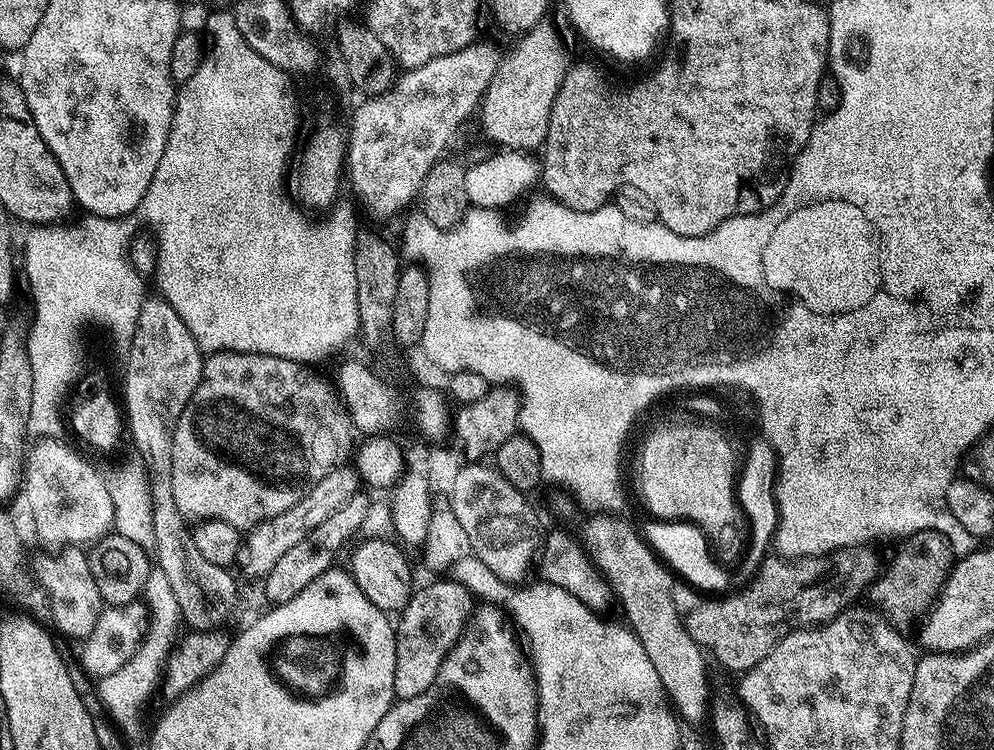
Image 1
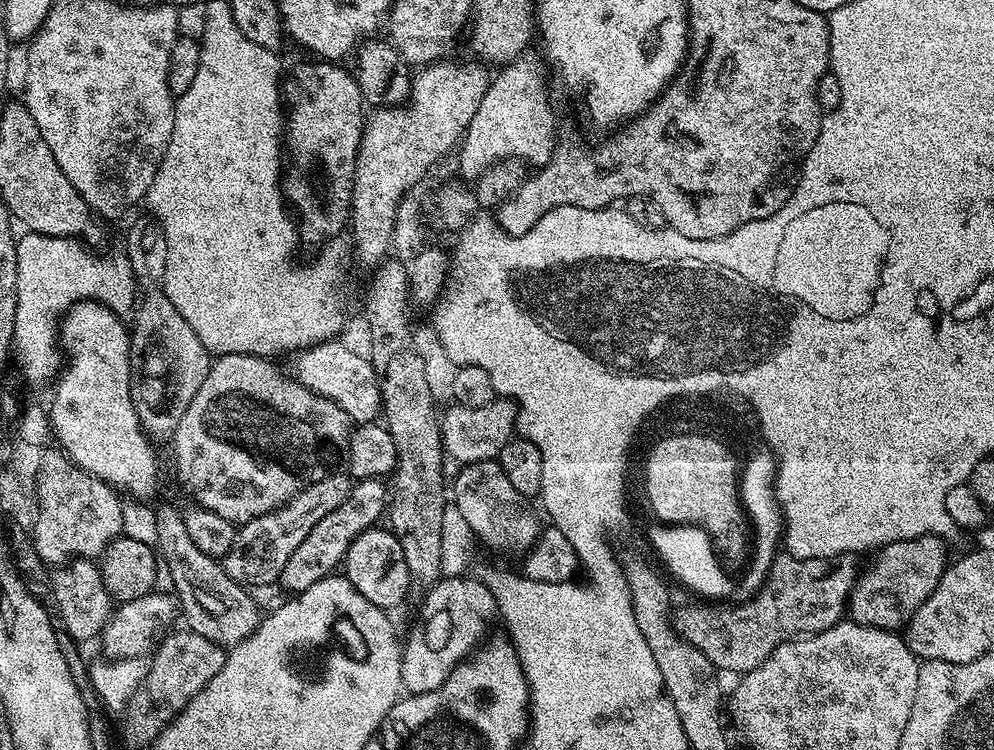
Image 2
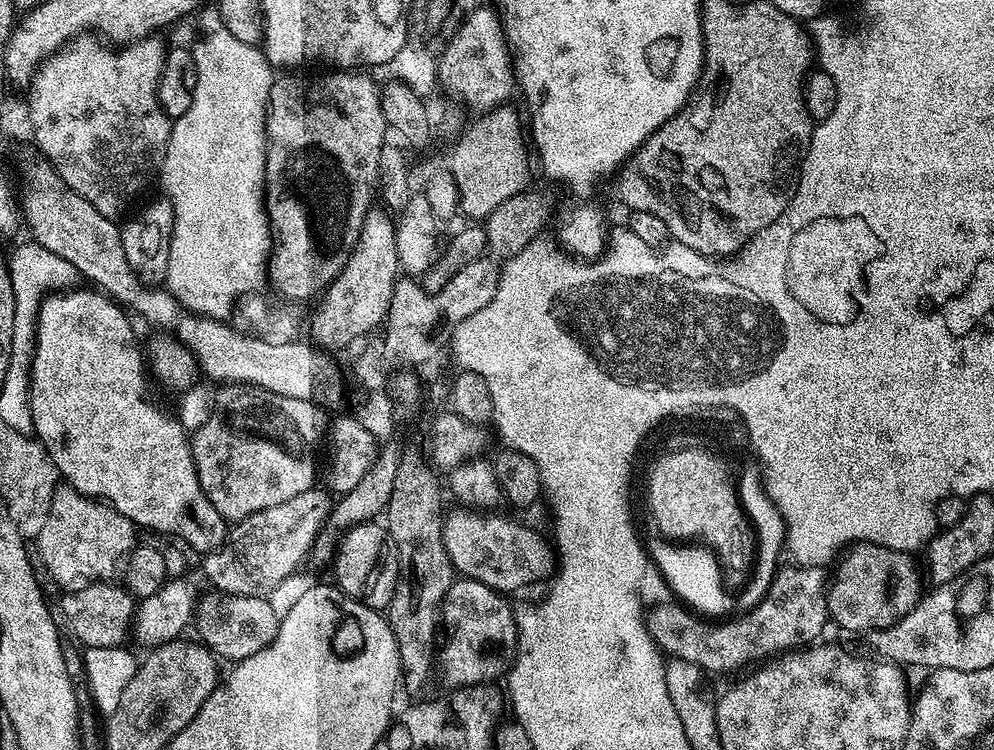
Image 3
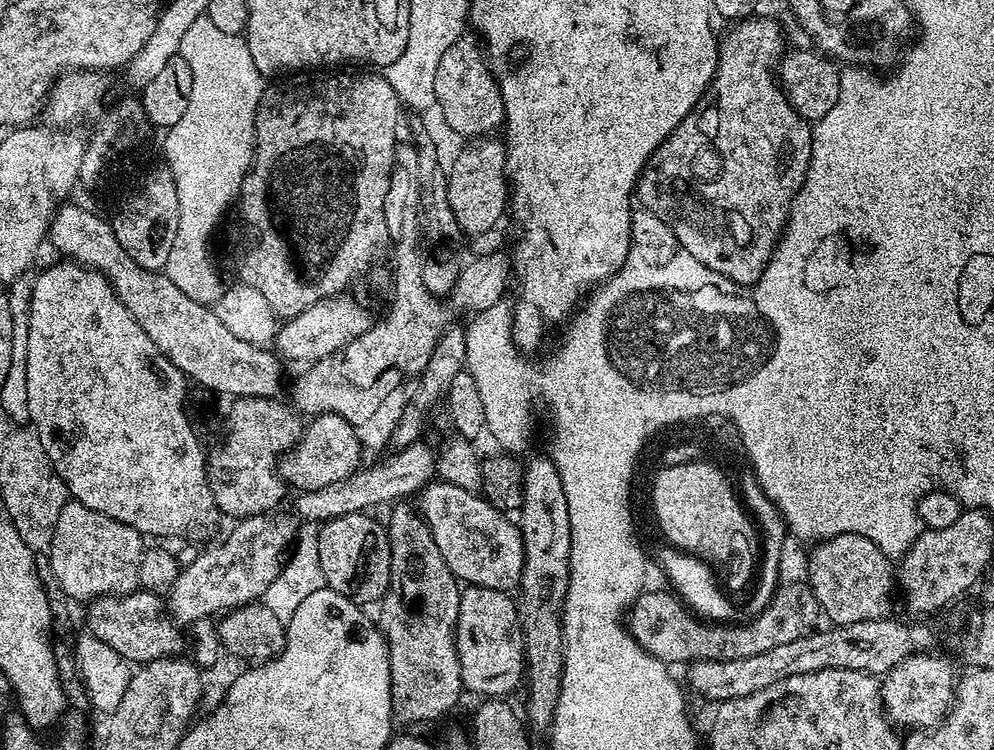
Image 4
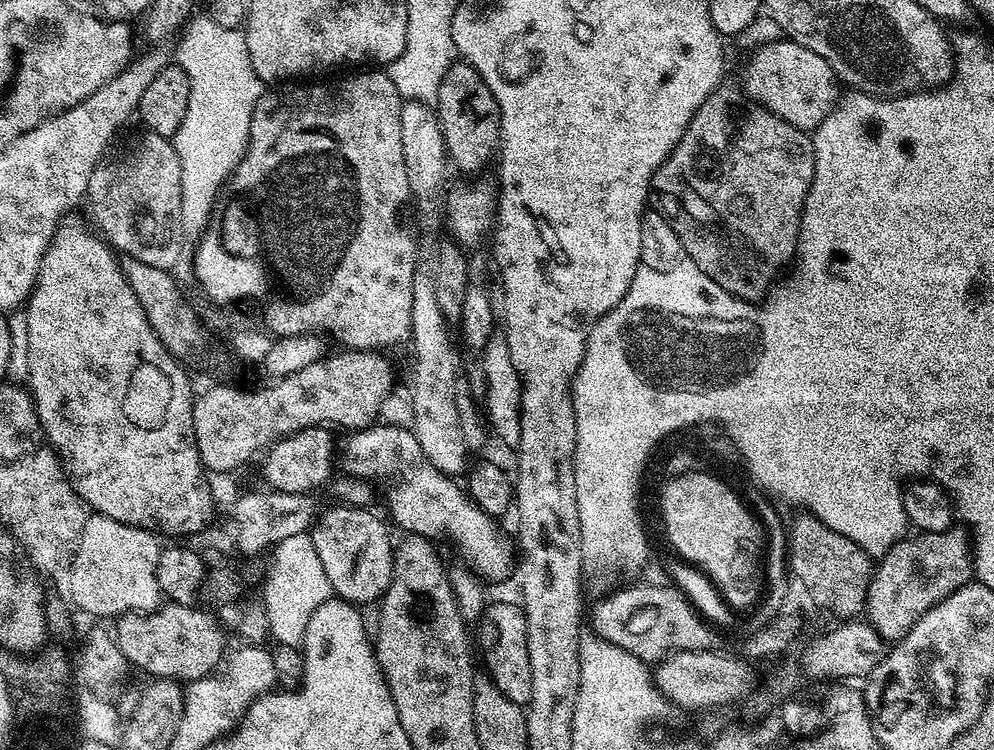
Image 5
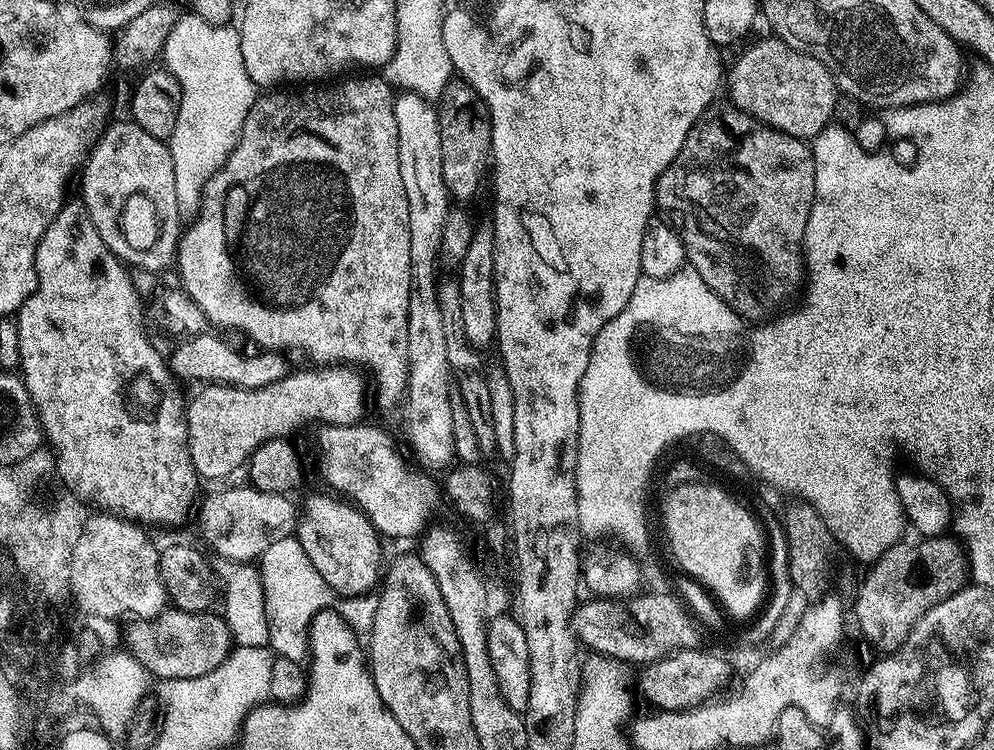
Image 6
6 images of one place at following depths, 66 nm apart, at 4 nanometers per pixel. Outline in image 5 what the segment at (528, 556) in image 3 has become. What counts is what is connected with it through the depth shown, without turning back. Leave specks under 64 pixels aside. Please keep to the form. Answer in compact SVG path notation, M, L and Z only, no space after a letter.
M420 462L417 468L404 468L400 472L401 480L388 492L388 512L392 515L391 523L401 528L401 533L415 534L436 538L439 532L448 535L450 543L456 547L456 552L461 556L463 567L469 572L479 576L481 581L504 580L508 575L513 575L518 564L518 556L514 551L514 540L499 528L497 521L493 517L485 514L482 509L472 501L463 487L456 485L457 481L453 477L447 476L445 472L438 471L435 466L427 462Z

